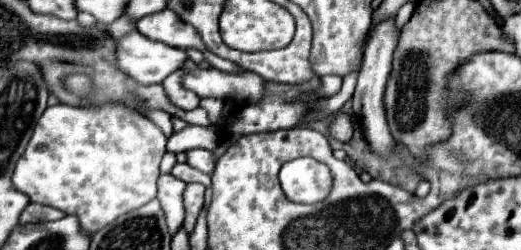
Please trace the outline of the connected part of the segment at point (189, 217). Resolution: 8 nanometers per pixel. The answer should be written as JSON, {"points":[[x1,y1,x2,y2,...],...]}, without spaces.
{"points":[[187,184,183,200,185,200,185,232,193,234,199,212,203,208,203,194,205,194,205,186,203,184]]}

